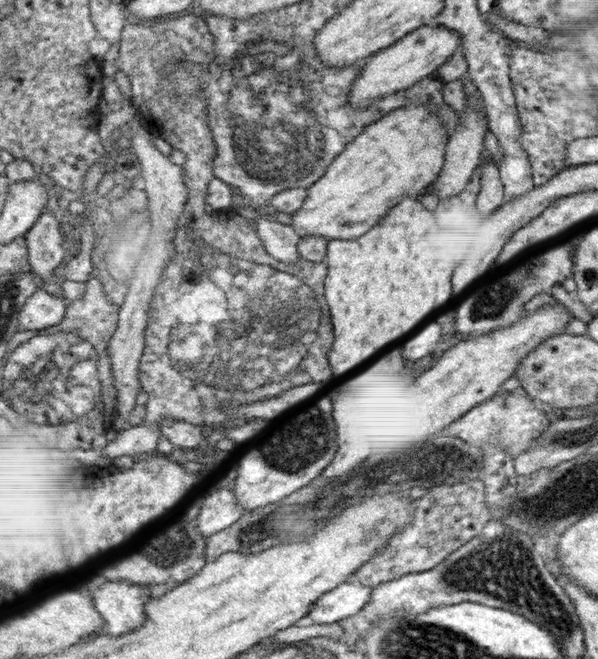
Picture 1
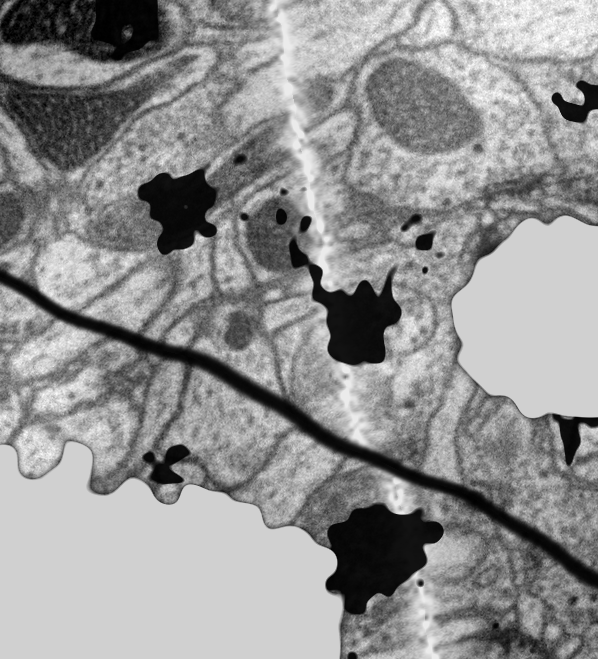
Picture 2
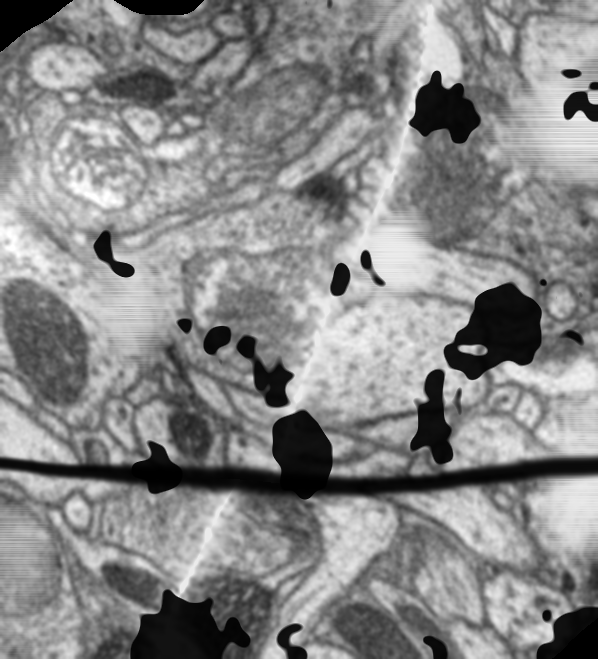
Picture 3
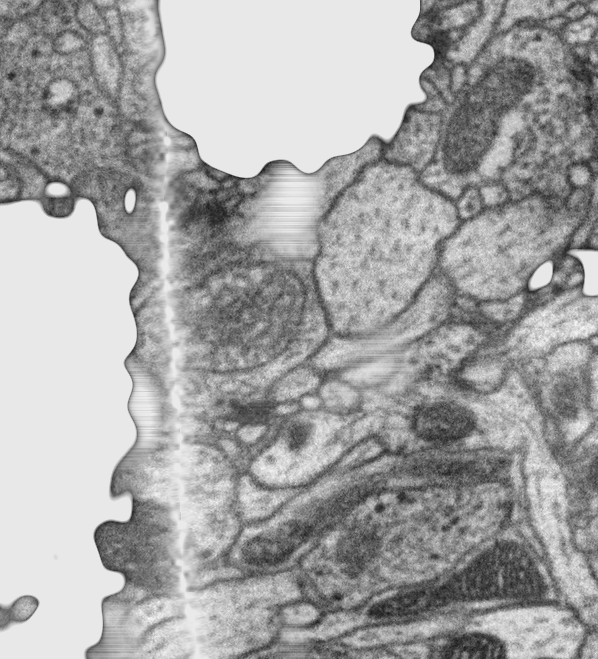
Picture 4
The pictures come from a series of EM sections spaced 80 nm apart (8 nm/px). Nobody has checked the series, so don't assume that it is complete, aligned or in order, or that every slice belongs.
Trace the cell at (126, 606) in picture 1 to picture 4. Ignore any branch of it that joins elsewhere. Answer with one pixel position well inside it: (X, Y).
(160, 609)

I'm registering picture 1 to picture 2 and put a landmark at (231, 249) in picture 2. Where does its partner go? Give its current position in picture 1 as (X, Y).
(342, 427)

